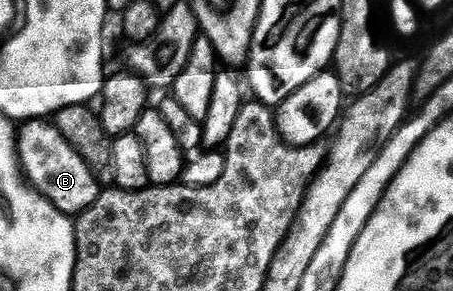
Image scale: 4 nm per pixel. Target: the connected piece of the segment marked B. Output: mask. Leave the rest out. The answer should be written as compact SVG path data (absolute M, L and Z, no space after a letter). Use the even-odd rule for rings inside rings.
M30 119L20 124L17 131L17 162L20 163L29 186L65 215L76 217L97 200L98 176L85 164L83 157L75 153L67 137L63 137L63 133L59 133L52 122Z

